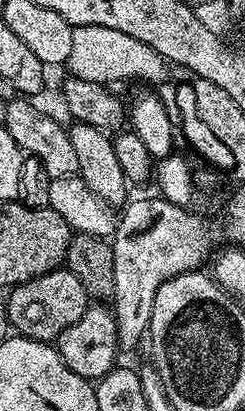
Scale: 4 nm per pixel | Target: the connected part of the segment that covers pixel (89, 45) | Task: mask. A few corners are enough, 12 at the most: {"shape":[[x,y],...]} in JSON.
{"shape":[[76,25],[66,68],[110,86],[134,73],[163,73],[153,47],[113,31]]}

